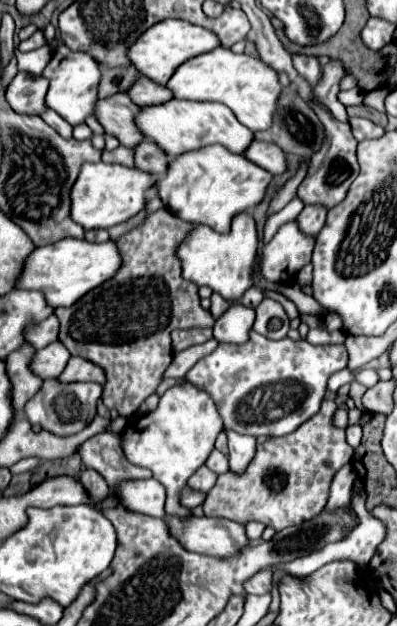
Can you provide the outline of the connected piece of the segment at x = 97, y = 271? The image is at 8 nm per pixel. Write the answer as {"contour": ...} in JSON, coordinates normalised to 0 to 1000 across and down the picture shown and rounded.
{"contour":[[[164,379],[139,391],[113,391],[88,398],[88,404],[78,404],[43,458],[103,465],[134,494],[174,490],[189,487],[189,481],[199,481],[209,468],[224,468],[229,462],[259,455],[259,449],[290,442],[305,423],[310,423],[310,411],[290,385],[275,382],[264,388],[229,388],[219,382]]]}

